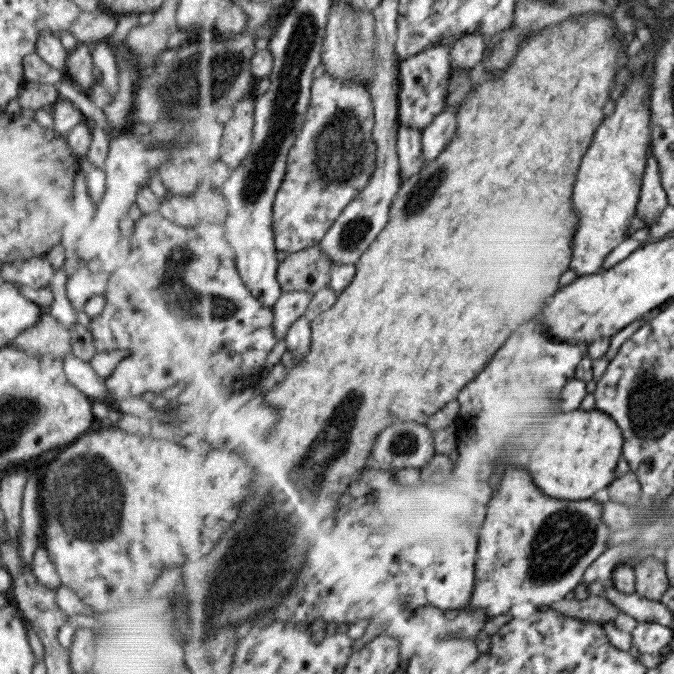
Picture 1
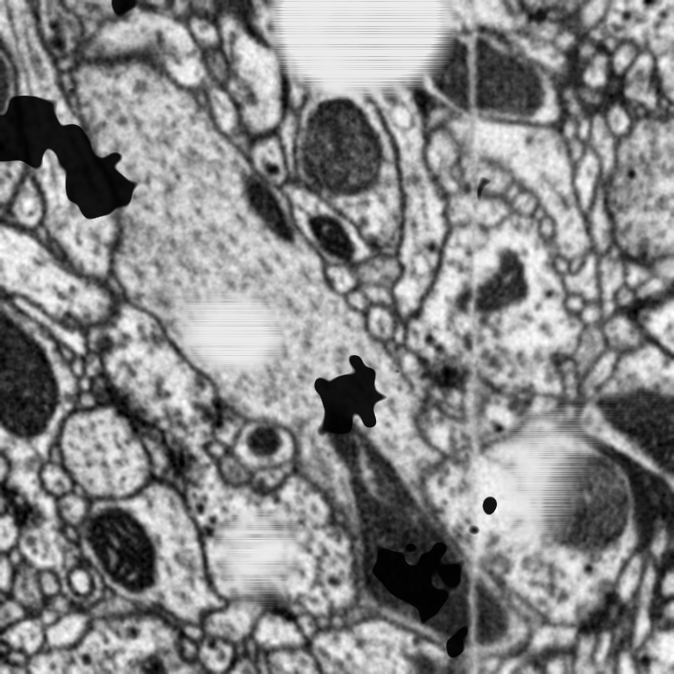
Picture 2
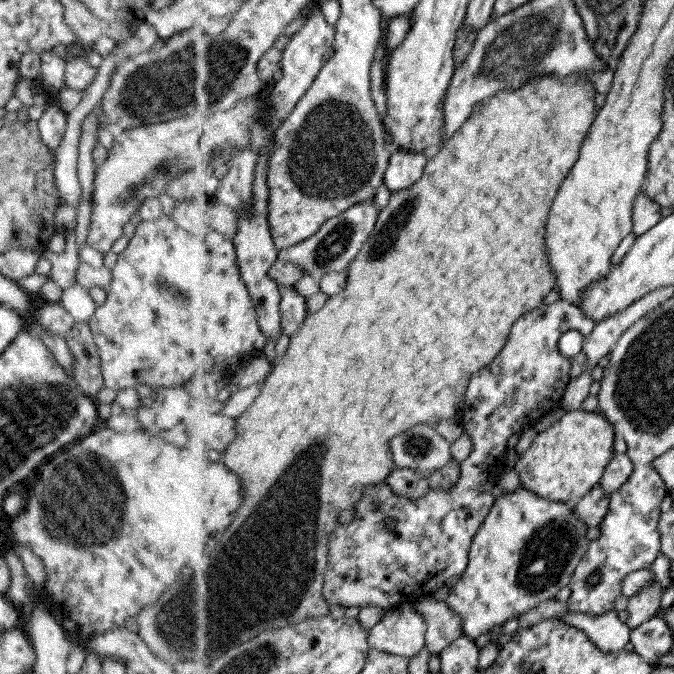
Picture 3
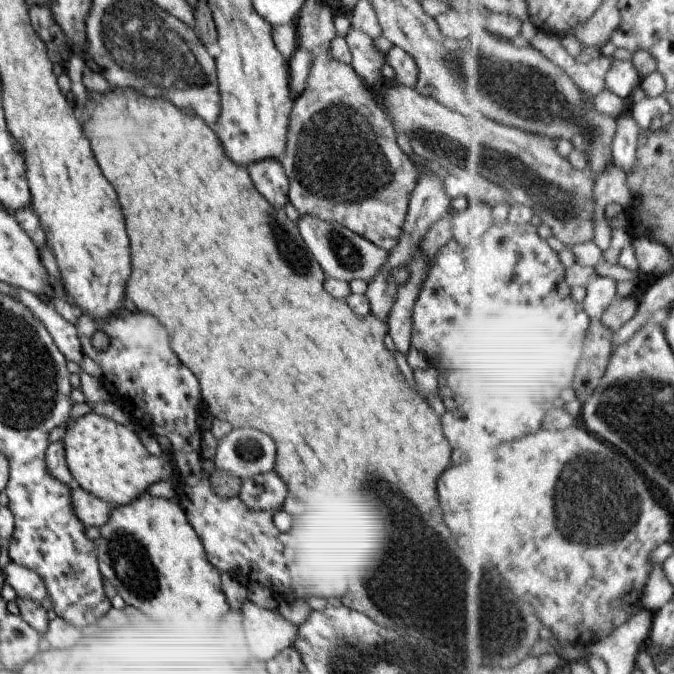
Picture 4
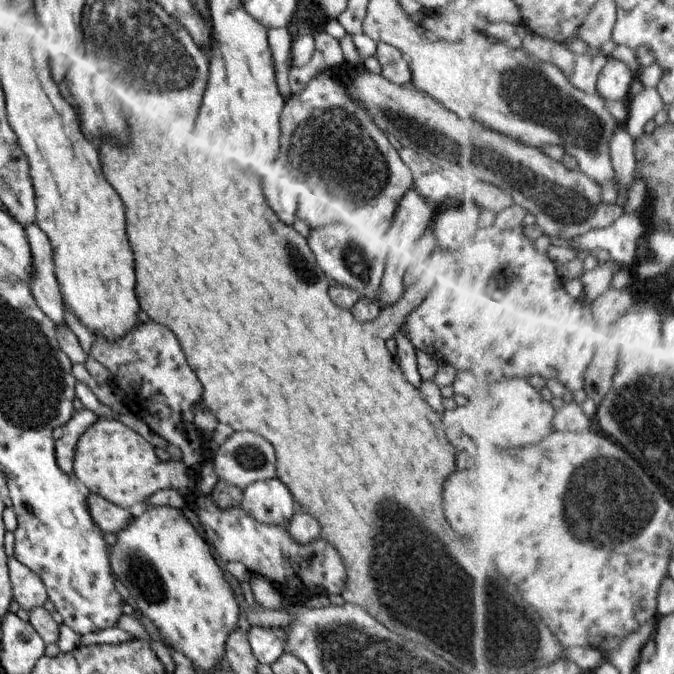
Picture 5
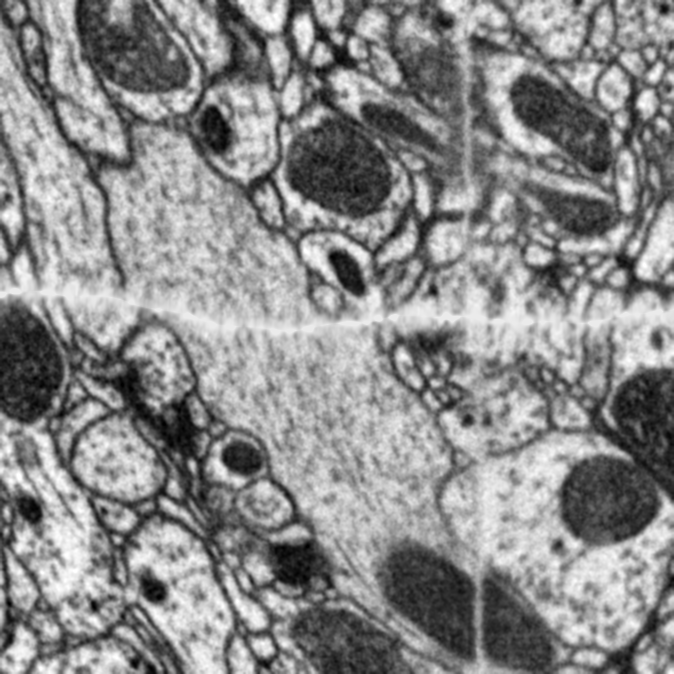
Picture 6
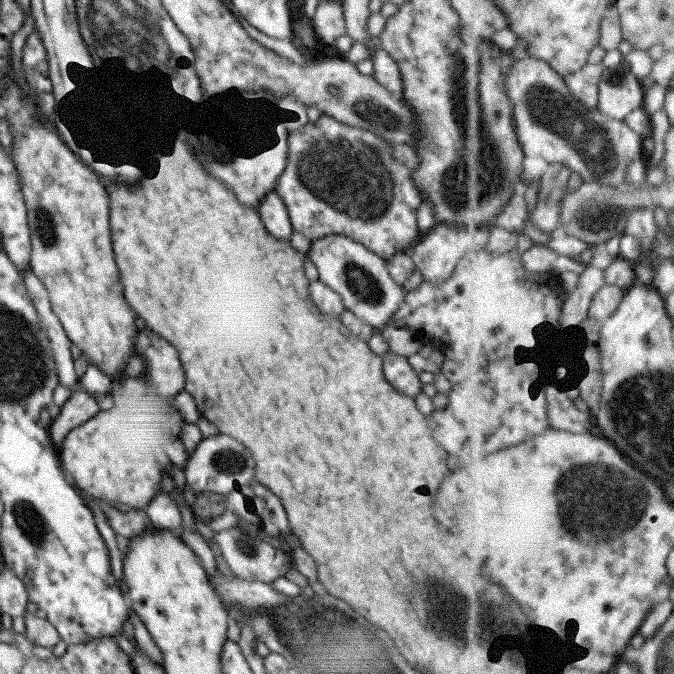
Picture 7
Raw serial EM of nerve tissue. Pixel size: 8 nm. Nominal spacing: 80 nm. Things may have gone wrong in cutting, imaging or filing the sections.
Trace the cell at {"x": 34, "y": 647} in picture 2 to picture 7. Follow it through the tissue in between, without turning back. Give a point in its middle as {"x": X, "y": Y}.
{"x": 6, "y": 661}

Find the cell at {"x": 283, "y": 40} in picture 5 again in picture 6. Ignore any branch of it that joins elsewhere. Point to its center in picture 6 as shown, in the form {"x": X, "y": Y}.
{"x": 277, "y": 52}

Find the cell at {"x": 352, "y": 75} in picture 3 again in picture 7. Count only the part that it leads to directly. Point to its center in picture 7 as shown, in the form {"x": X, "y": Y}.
{"x": 339, "y": 180}

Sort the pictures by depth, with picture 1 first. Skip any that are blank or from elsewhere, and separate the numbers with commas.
1, 2, 3, 4, 5, 6, 7

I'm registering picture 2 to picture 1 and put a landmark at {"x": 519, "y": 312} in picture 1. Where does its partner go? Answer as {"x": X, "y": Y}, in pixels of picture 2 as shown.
{"x": 158, "y": 307}

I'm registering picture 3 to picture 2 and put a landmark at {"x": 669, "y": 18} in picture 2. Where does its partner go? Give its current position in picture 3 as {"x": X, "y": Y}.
{"x": 4, "y": 18}

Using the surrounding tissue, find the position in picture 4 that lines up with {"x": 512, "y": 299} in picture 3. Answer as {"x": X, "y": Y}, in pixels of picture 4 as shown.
{"x": 161, "y": 299}

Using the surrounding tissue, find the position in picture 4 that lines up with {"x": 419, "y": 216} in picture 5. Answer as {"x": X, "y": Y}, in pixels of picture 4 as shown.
{"x": 426, "y": 219}

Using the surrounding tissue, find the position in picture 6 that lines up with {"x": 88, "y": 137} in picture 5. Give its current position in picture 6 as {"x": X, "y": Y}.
{"x": 75, "y": 134}

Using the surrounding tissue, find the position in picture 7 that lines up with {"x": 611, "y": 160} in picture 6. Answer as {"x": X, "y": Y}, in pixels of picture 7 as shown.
{"x": 617, "y": 160}

